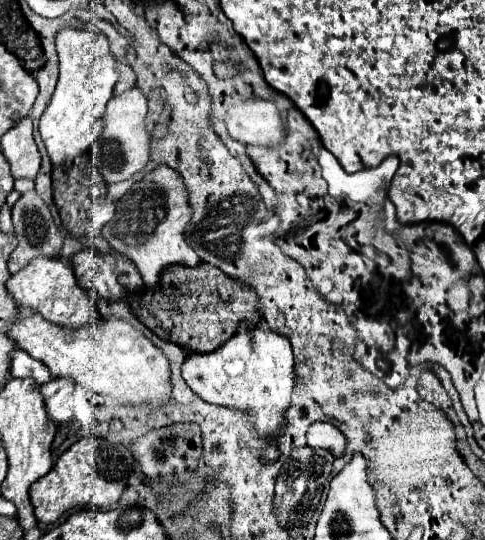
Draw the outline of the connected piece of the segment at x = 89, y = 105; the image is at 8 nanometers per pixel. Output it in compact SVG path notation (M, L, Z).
M63 28L55 34L55 44L61 60L59 82L39 120L39 128L51 162L55 168L59 168L77 154L83 154L101 136L105 104L113 96L113 86L119 80L119 74L109 40L101 32L91 32L85 28Z

